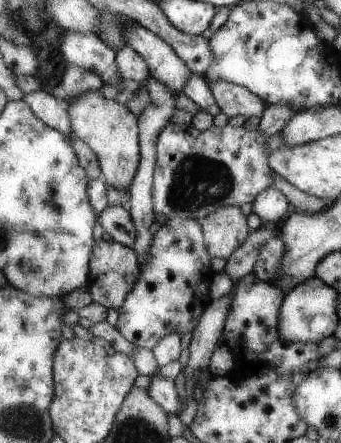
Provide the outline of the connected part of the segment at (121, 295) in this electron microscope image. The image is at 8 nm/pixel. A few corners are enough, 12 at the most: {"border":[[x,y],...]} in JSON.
{"border":[[97,241],[87,286],[117,310],[141,277],[136,251]]}

